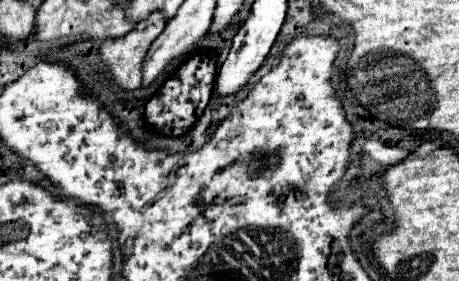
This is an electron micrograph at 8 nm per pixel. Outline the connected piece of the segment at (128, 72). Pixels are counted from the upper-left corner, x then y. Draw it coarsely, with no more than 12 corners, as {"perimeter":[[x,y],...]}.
{"perimeter":[[156,12],[118,40],[100,44],[116,86],[134,92],[140,64],[164,30]]}

